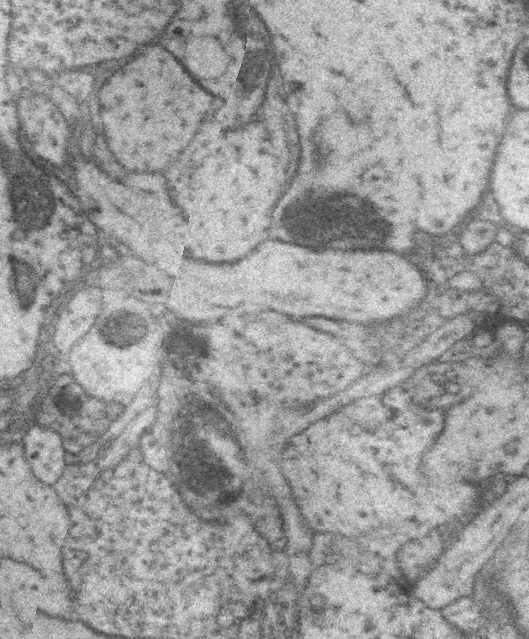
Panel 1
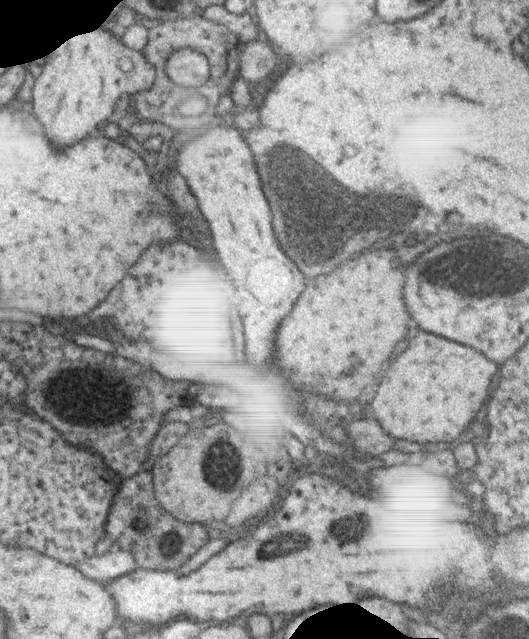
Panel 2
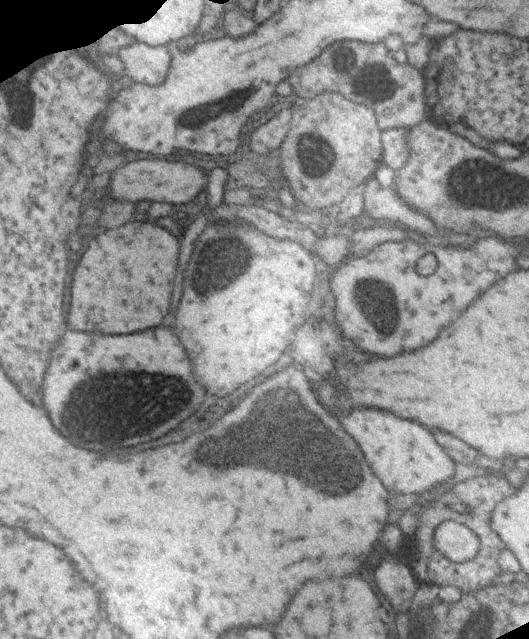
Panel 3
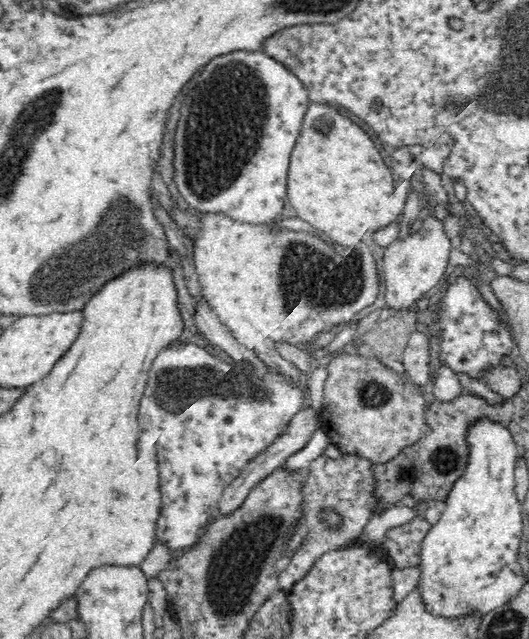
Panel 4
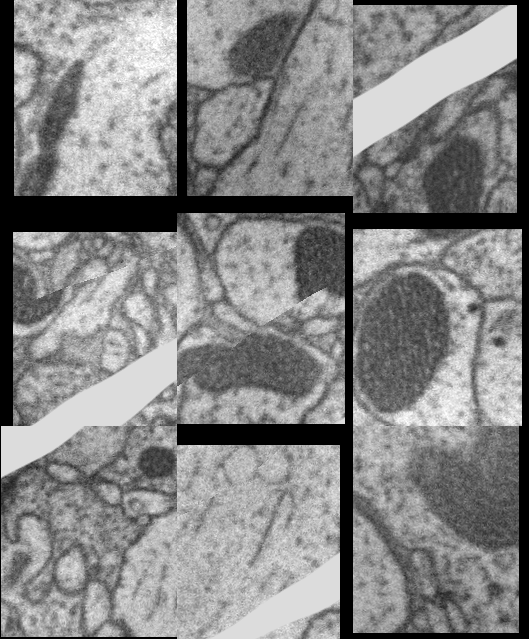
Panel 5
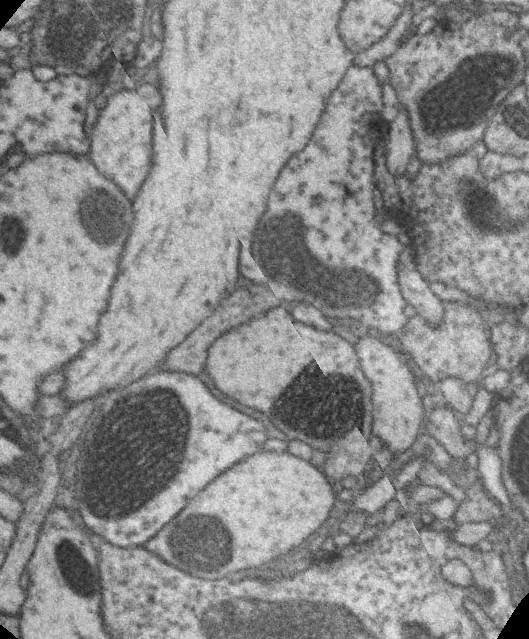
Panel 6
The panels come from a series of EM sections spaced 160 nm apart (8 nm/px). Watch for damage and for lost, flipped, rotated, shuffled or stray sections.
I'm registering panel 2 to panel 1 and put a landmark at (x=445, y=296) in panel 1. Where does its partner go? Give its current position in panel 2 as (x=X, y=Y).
(x=212, y=124)

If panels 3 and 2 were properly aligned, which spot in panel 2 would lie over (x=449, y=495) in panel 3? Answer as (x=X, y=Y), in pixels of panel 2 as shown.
(x=173, y=107)

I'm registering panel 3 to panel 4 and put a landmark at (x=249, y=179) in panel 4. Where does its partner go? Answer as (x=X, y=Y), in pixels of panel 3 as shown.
(x=163, y=355)

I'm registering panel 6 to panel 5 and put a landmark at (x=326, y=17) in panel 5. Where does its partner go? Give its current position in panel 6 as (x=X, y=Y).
(x=142, y=295)

